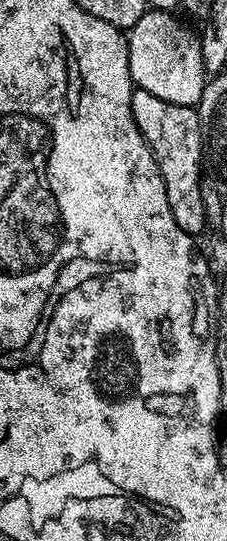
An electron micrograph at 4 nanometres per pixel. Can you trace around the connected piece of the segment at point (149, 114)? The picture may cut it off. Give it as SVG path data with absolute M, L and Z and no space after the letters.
M135 87L132 94L132 118L145 138L146 145L152 150L154 161L158 164L160 174L164 178L164 186L168 194L168 206L172 206L172 218L176 218L176 226L195 238L206 228L206 204L202 201L202 180L204 184L204 165L202 163L202 131L198 121L197 107L173 105L156 98L147 90Z

